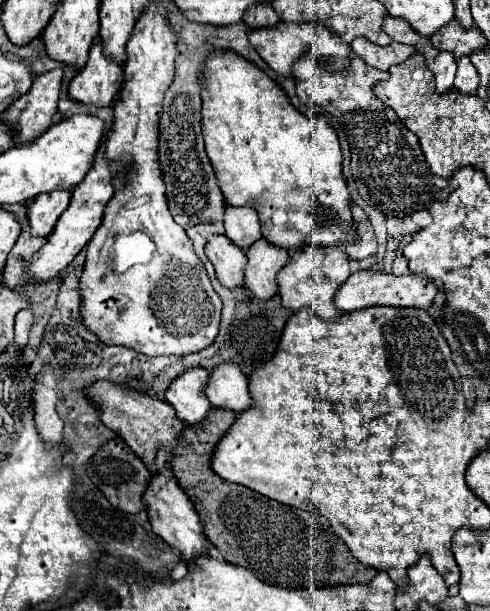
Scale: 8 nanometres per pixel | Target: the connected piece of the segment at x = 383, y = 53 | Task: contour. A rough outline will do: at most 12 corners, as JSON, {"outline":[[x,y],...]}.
{"outline":[[365,39],[351,49],[367,65],[387,71],[407,61],[415,49],[391,43],[377,47]]}

